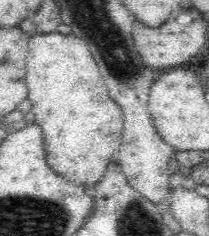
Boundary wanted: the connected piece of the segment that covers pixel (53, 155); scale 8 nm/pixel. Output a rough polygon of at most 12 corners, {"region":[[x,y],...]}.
{"region":[[32,33],[48,166],[90,190],[123,113],[86,41]]}

